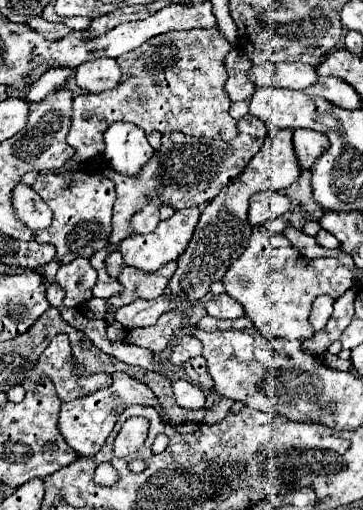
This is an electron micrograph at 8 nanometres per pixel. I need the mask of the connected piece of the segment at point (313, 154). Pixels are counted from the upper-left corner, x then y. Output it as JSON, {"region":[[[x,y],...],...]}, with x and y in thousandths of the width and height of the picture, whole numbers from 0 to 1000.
{"region":[[[815,253],[810,257],[810,296],[826,316],[826,331],[848,335],[860,320],[904,292],[904,269],[893,261],[860,253]]]}

